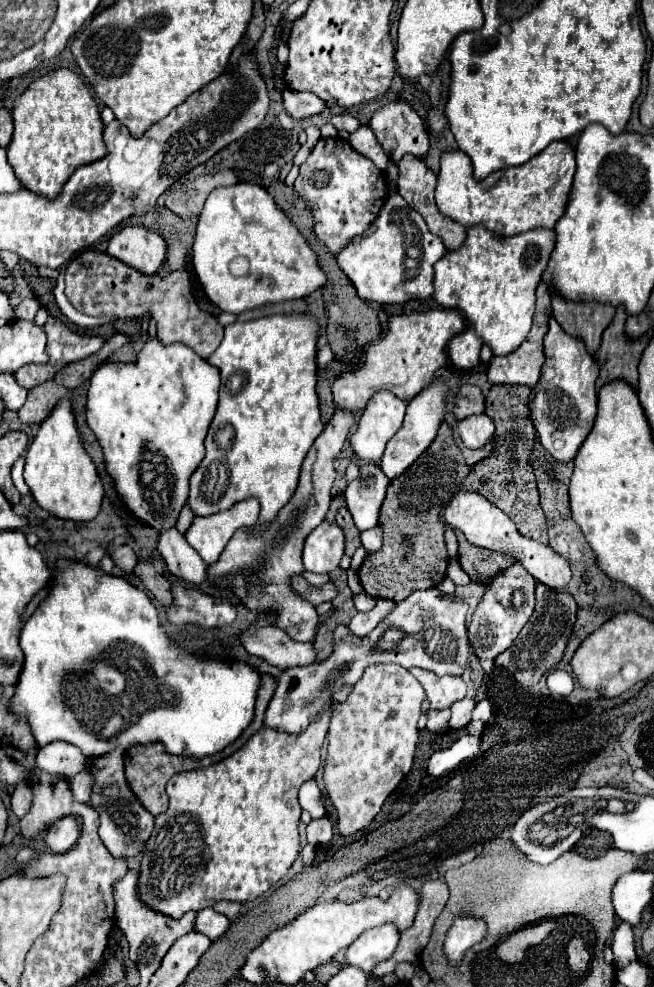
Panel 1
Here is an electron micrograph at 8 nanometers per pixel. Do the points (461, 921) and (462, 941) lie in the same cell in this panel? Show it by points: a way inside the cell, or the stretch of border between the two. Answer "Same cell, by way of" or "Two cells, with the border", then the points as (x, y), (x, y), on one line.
Same cell, by way of (464, 931)

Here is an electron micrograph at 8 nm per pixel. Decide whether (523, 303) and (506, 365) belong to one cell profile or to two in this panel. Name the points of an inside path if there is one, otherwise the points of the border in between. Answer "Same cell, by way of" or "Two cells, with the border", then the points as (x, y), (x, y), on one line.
Two cells, with the border (493, 355), (510, 355), (510, 352), (515, 352), (516, 348), (528, 337), (535, 314), (536, 290), (538, 284), (543, 279)

